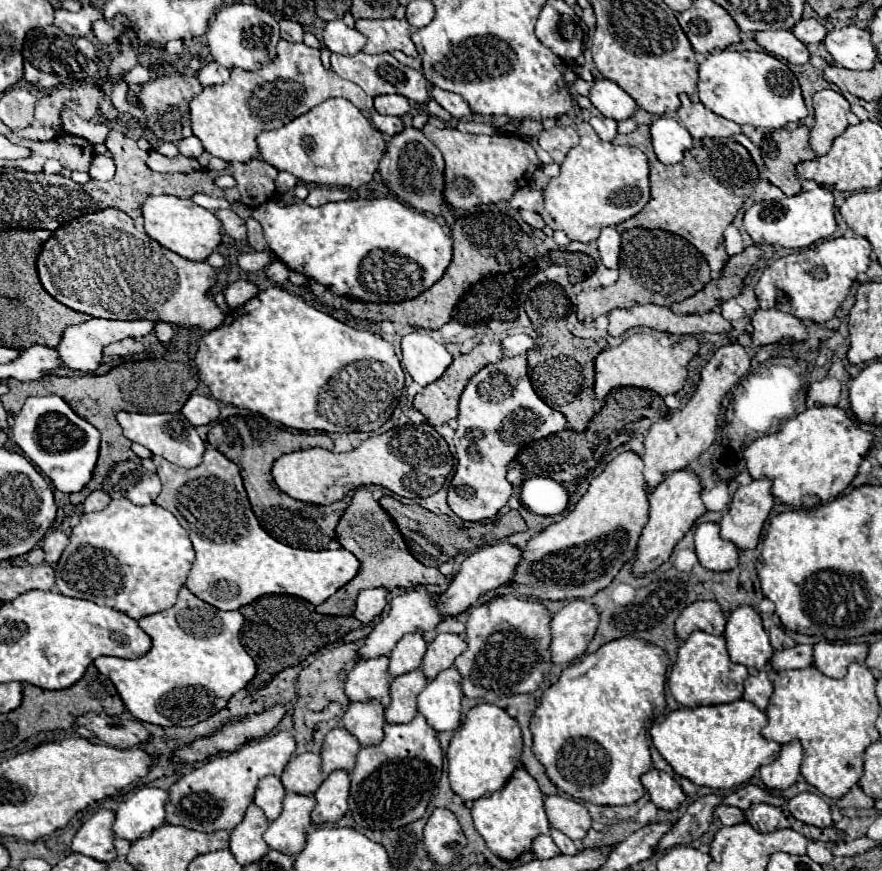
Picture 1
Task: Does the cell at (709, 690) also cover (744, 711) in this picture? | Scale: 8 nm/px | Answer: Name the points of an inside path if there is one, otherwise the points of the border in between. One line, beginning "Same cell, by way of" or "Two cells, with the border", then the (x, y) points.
Two cells, with the border (681, 707), (694, 708), (695, 706), (702, 705), (728, 704), (729, 702), (735, 702), (735, 700), (740, 700), (743, 697)

